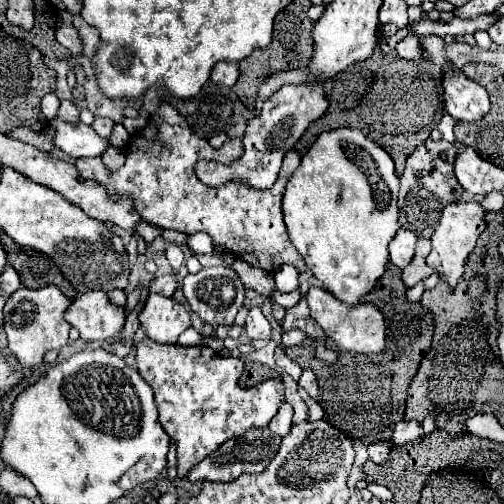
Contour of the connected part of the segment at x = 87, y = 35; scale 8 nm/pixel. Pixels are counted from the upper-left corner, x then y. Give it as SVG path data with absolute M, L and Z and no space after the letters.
M74 16L74 26L76 26L76 30L80 32L80 36L84 40L84 56L90 58L94 54L96 44L98 44L98 32L94 28L90 28L80 16Z

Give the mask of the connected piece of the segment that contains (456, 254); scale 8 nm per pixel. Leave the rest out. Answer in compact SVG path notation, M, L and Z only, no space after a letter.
M454 202L454 204L448 204L442 210L440 226L432 234L432 250L426 258L426 264L430 268L434 268L436 276L440 280L444 280L450 290L456 286L458 278L462 276L464 262L466 262L468 254L474 250L476 238L480 236L482 230L484 230L484 210L482 210L480 204L476 204L476 202Z

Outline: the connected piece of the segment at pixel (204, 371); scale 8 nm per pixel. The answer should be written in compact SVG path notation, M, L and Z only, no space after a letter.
M142 340L136 348L136 364L140 376L152 386L158 406L158 420L176 444L178 478L212 454L230 438L242 436L250 428L264 428L278 412L284 400L284 384L278 378L266 380L252 388L240 388L240 358L224 358L208 346L156 344Z

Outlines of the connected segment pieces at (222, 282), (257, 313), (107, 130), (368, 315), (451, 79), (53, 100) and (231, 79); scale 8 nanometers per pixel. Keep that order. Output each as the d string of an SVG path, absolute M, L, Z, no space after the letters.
M202 268L196 274L188 274L182 282L182 294L190 308L198 312L204 322L212 322L212 326L232 326L244 304L244 284L232 268Z
M258 306L250 308L248 316L246 316L246 334L252 340L268 340L272 336L272 326L266 320L266 316L262 314L262 310Z
M94 118L92 128L94 128L100 136L110 136L110 134L112 134L112 128L114 128L114 122L112 122L110 118Z
M310 288L304 296L310 306L312 318L320 324L324 334L336 342L338 348L354 352L354 354L376 354L384 350L384 336L386 336L386 326L384 326L384 316L378 308L372 304L358 304L358 306L348 306L340 302L336 296L332 296L324 288Z
M460 70L442 72L442 88L444 88L444 108L456 120L474 122L480 120L490 110L488 92L480 84L472 82Z
M52 92L52 94L46 94L44 98L42 98L42 114L46 116L46 118L54 118L56 116L56 108L58 108L58 98L56 98L56 94Z
M218 62L218 64L212 68L210 80L212 80L214 84L232 88L232 86L236 84L236 80L238 80L238 64L236 64L236 62Z

